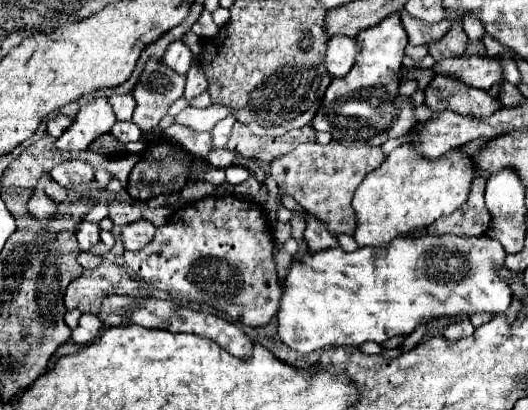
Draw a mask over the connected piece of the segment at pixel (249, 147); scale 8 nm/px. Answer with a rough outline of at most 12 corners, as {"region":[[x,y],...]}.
{"region":[[243,123],[233,125],[227,149],[273,161],[299,143],[315,143],[315,127],[283,137],[259,137]]}

